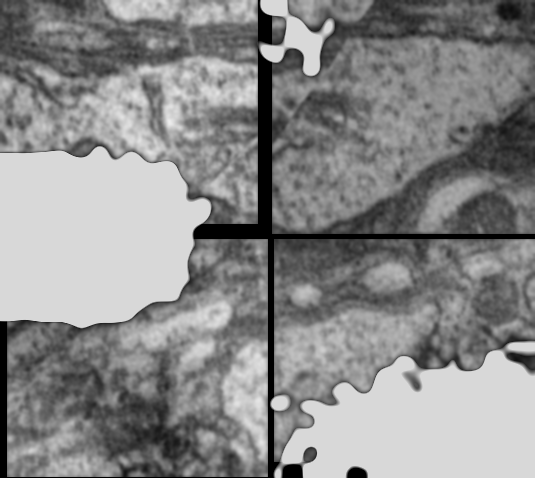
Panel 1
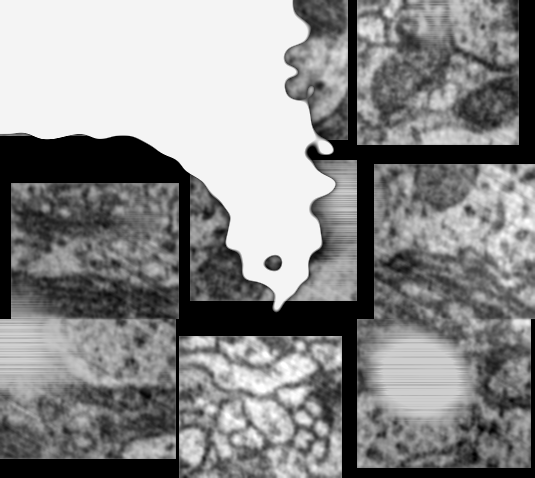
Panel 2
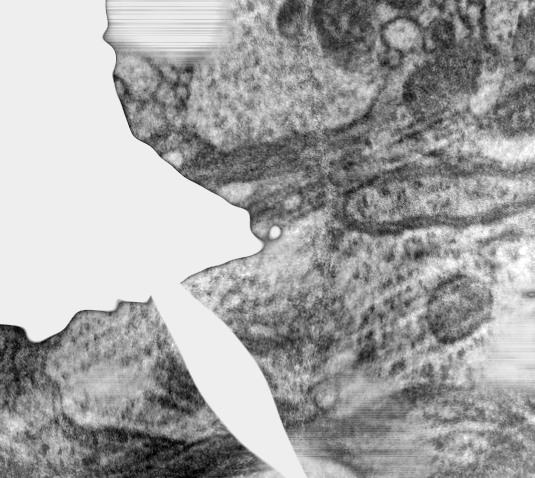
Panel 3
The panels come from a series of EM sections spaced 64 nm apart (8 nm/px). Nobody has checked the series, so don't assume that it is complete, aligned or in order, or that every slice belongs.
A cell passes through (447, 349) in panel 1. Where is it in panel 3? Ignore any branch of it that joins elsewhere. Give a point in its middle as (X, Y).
(166, 95)

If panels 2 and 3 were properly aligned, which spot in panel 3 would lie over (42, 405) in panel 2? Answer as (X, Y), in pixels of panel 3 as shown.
(28, 440)

